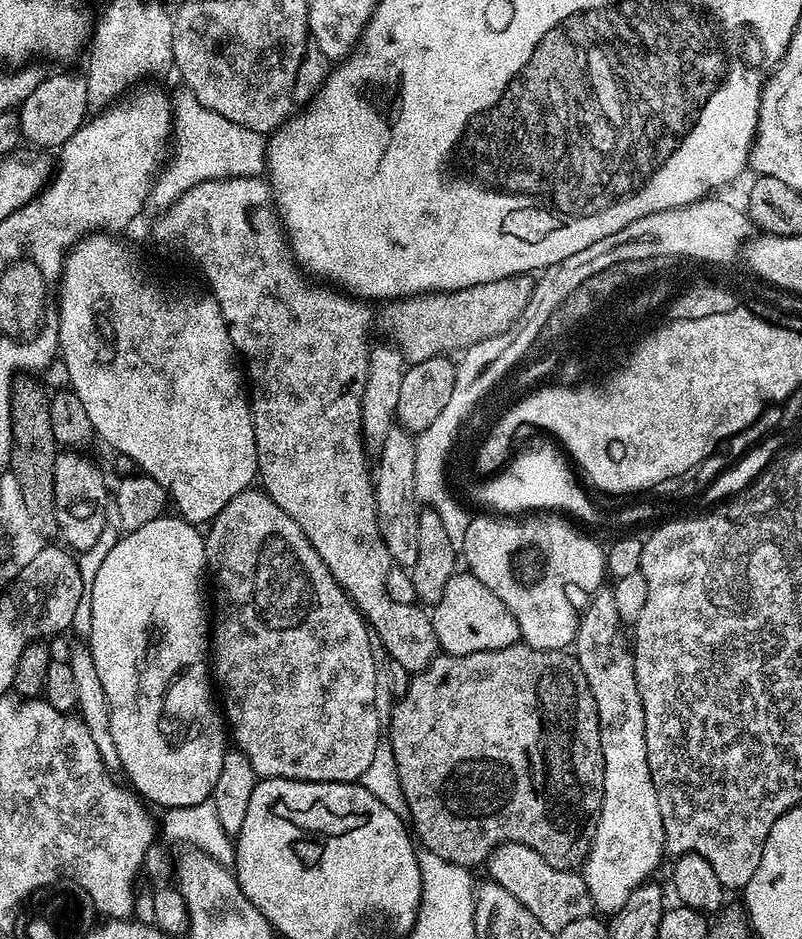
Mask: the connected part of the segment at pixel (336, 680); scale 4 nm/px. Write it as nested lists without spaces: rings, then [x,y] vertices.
[[[249,490],[238,494],[211,520],[207,525],[206,535],[204,536],[204,559],[206,561],[207,571],[210,573],[211,587],[212,584],[216,587],[216,612],[214,608],[210,616],[210,664],[214,669],[214,684],[218,689],[219,699],[222,701],[222,712],[226,717],[226,724],[230,729],[231,739],[233,736],[233,738],[236,739],[237,746],[244,751],[244,756],[248,759],[245,760],[247,767],[253,768],[257,777],[260,778],[286,778],[287,780],[305,780],[306,782],[318,782],[319,784],[350,784],[359,781],[360,776],[366,774],[367,768],[370,767],[370,761],[374,759],[374,750],[378,750],[378,746],[382,742],[382,717],[376,713],[376,678],[378,675],[378,664],[376,668],[376,656],[372,653],[372,644],[374,648],[374,636],[370,631],[368,621],[357,611],[356,605],[349,599],[348,593],[345,592],[339,582],[332,577],[330,570],[324,565],[322,558],[314,550],[314,546],[310,546],[310,542],[306,538],[306,534],[302,534],[298,522],[294,522],[294,518],[290,518],[290,514],[286,514],[286,510],[282,510],[282,506],[275,504],[262,490]]]

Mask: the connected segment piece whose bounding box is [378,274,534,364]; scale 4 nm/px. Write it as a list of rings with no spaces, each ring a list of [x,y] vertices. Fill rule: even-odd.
[[[525,274],[522,276],[507,276],[496,278],[494,282],[482,282],[478,286],[470,286],[453,292],[422,292],[418,296],[405,296],[383,305],[378,312],[378,328],[385,332],[394,341],[408,364],[426,362],[426,358],[434,358],[445,354],[459,353],[483,339],[501,335],[514,327],[519,316],[531,298],[533,277]]]

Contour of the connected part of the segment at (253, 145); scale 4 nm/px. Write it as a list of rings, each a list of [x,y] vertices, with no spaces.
[[[180,90],[172,101],[172,139],[170,141],[170,159],[160,169],[152,182],[147,203],[156,210],[169,208],[174,201],[182,198],[203,180],[221,180],[227,176],[260,176],[268,163],[268,141],[265,133],[246,130],[222,114],[206,110],[198,98],[187,90]]]

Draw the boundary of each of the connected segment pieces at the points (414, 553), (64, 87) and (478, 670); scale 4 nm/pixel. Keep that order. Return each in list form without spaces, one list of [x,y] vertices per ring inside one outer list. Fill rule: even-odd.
[[[394,426],[386,434],[386,442],[382,442],[374,460],[378,530],[382,534],[382,542],[386,542],[390,550],[392,563],[396,566],[400,564],[411,566],[414,562],[418,562],[418,501],[414,484],[415,448],[416,441],[413,433],[406,431],[405,428]]]
[[[56,72],[45,75],[41,84],[30,93],[30,98],[22,102],[19,106],[20,125],[22,126],[22,137],[28,140],[29,145],[35,146],[40,150],[59,150],[63,148],[65,142],[72,137],[84,125],[84,121],[89,119],[90,113],[87,108],[86,100],[87,82],[83,75],[75,76],[72,72]]]
[[[517,642],[502,650],[482,650],[478,654],[438,654],[430,666],[411,677],[409,688],[393,703],[392,714],[386,720],[386,742],[392,747],[394,762],[398,766],[398,782],[402,784],[411,831],[415,839],[421,845],[424,843],[423,847],[427,851],[438,854],[438,858],[472,870],[475,864],[483,865],[489,854],[506,842],[530,846],[530,850],[542,854],[542,858],[546,858],[546,862],[555,868],[576,870],[588,857],[604,797],[604,763],[600,745],[600,719],[594,694],[582,674],[580,663],[571,651],[538,650],[526,643]]]

